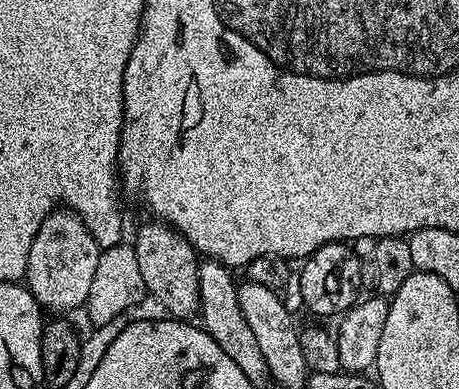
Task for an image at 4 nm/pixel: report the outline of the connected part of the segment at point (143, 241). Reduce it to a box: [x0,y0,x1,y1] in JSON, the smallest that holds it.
[136,220,201,320]

